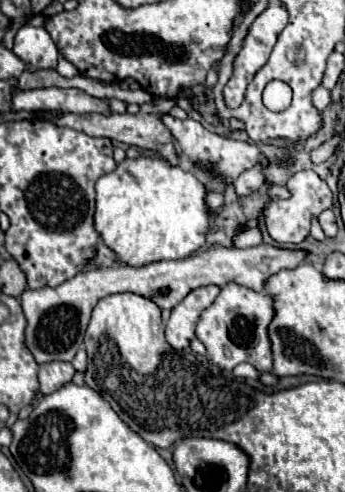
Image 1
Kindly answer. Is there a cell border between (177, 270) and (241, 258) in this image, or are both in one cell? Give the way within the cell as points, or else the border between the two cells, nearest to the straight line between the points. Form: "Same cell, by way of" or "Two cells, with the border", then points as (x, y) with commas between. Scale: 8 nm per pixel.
Same cell, by way of (210, 266)

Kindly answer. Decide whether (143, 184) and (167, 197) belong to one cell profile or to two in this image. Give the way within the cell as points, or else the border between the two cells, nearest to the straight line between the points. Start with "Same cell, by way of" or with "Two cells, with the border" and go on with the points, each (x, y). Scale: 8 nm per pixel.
Same cell, by way of (155, 187)

